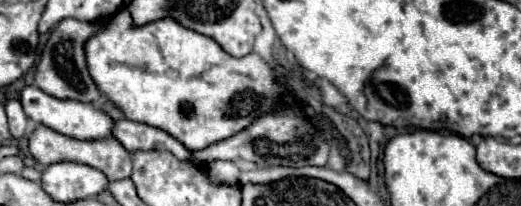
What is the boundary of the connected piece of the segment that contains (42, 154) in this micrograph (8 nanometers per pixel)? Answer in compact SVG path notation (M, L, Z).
M38 126L30 134L30 152L36 158L36 162L50 166L54 162L78 162L78 164L88 164L108 176L108 180L122 180L128 178L132 173L132 160L126 148L118 144L116 138L108 140L94 140L94 142L84 142L84 140L74 140L70 136L64 136L60 132L50 130L48 126Z

